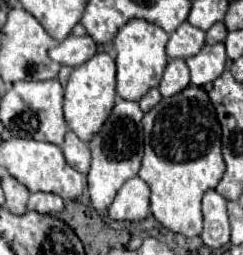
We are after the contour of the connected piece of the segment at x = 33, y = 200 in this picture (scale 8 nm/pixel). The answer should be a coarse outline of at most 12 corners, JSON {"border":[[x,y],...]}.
{"border":[[31,193],[27,209],[55,213],[63,199],[53,193]]}

